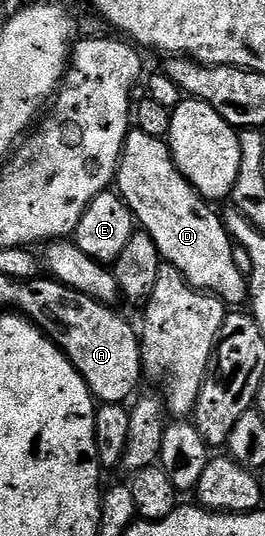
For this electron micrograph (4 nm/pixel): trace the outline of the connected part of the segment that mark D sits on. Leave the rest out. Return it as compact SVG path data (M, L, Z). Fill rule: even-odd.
M138 128L132 129L127 135L123 145L123 155L119 157L119 170L115 173L114 185L123 203L130 208L135 216L135 221L141 227L142 233L150 236L153 244L157 244L159 257L166 265L177 268L185 276L185 280L197 290L202 290L214 297L220 298L223 303L231 308L248 301L249 282L238 271L233 260L233 239L227 233L227 228L222 217L215 215L215 210L210 201L196 192L187 183L187 177L177 168L171 159L171 147L164 139L145 136Z

